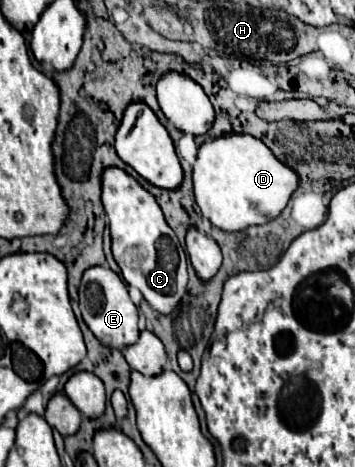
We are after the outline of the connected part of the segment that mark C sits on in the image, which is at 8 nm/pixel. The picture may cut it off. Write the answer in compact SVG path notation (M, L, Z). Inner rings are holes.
M123 169L103 173L103 205L111 223L111 249L127 285L137 287L161 315L171 315L187 289L187 255L167 225L155 197Z

